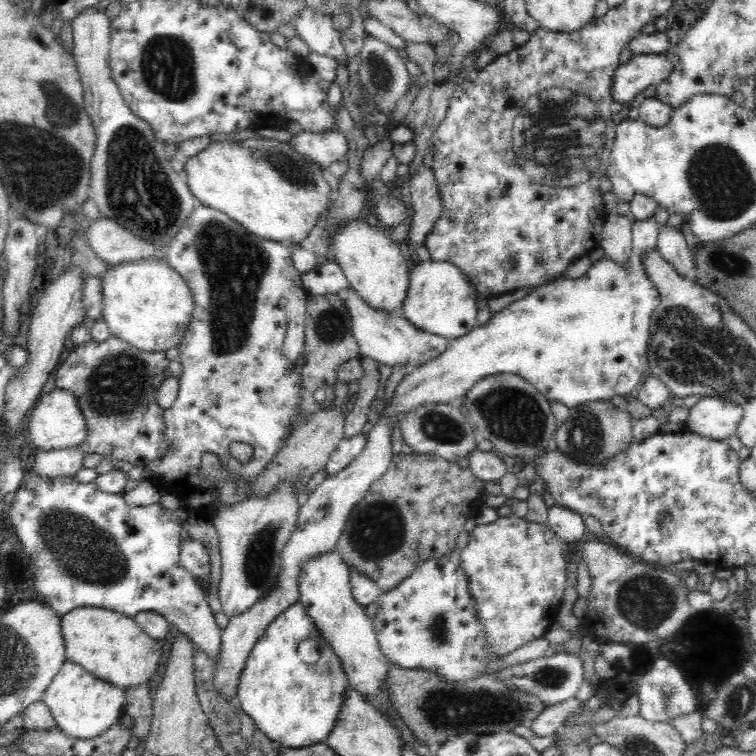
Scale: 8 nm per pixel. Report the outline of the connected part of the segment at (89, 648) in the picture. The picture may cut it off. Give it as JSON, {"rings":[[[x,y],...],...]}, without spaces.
{"rings":[[[82,606],[62,614],[61,630],[65,647],[65,658],[90,672],[95,678],[104,680],[114,686],[126,689],[128,686],[138,686],[151,680],[158,668],[162,656],[162,643],[149,638],[134,622],[133,617],[111,610],[94,606]]]}

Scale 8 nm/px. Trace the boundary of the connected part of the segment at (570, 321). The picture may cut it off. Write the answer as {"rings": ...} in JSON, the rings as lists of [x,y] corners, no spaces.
{"rings":[[[650,216],[647,220],[633,220],[633,253],[627,267],[616,265],[604,256],[594,257],[588,272],[576,280],[558,280],[554,284],[536,287],[532,294],[522,300],[514,301],[500,312],[493,314],[485,325],[476,325],[468,334],[451,339],[448,348],[440,356],[432,358],[414,369],[409,369],[404,378],[394,388],[386,402],[378,420],[365,429],[366,444],[362,452],[344,470],[331,477],[326,477],[309,495],[306,503],[299,508],[296,516],[296,526],[288,538],[280,554],[280,572],[273,588],[248,610],[229,618],[229,623],[222,631],[222,652],[218,658],[218,668],[214,673],[214,686],[220,695],[230,700],[237,695],[238,681],[244,669],[246,658],[256,645],[258,638],[264,634],[270,622],[286,607],[299,601],[299,572],[306,561],[330,551],[336,551],[337,542],[344,530],[346,521],[356,506],[368,492],[370,485],[380,478],[390,466],[393,459],[391,437],[396,428],[400,428],[399,418],[404,413],[415,411],[424,403],[453,404],[459,396],[463,396],[482,378],[497,374],[515,374],[530,383],[540,394],[550,401],[556,400],[569,409],[592,401],[609,401],[614,396],[630,395],[630,392],[640,384],[642,374],[647,368],[648,328],[651,314],[660,304],[658,292],[652,282],[646,277],[642,267],[642,256],[656,247],[659,235],[659,225],[656,218]]]}

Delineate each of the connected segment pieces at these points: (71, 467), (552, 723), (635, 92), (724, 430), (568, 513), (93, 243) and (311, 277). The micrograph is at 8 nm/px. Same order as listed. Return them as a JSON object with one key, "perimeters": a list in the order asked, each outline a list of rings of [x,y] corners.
{"perimeters":[[[[78,448],[44,451],[37,449],[34,473],[42,479],[61,479],[72,477],[82,468],[82,452]]],[[[568,698],[565,702],[550,705],[538,718],[528,724],[528,728],[534,733],[534,736],[540,738],[552,736],[557,729],[562,727],[564,718],[579,712],[584,707],[576,698]]],[[[639,54],[629,58],[626,63],[619,63],[618,68],[614,70],[612,76],[612,100],[616,102],[637,102],[641,98],[641,93],[648,86],[656,86],[660,84],[666,76],[670,74],[670,61],[666,59],[664,54]]],[[[704,397],[689,408],[687,418],[688,432],[724,441],[737,434],[739,423],[743,419],[743,408],[722,397]]],[[[554,505],[548,508],[546,523],[562,540],[572,543],[581,541],[587,530],[583,518],[574,510]]],[[[100,217],[90,224],[86,232],[88,245],[98,259],[109,265],[138,258],[164,259],[165,253],[152,243],[136,238],[114,220]]],[[[334,261],[317,265],[314,269],[302,273],[300,278],[308,296],[322,297],[349,288],[344,271]]]]}

